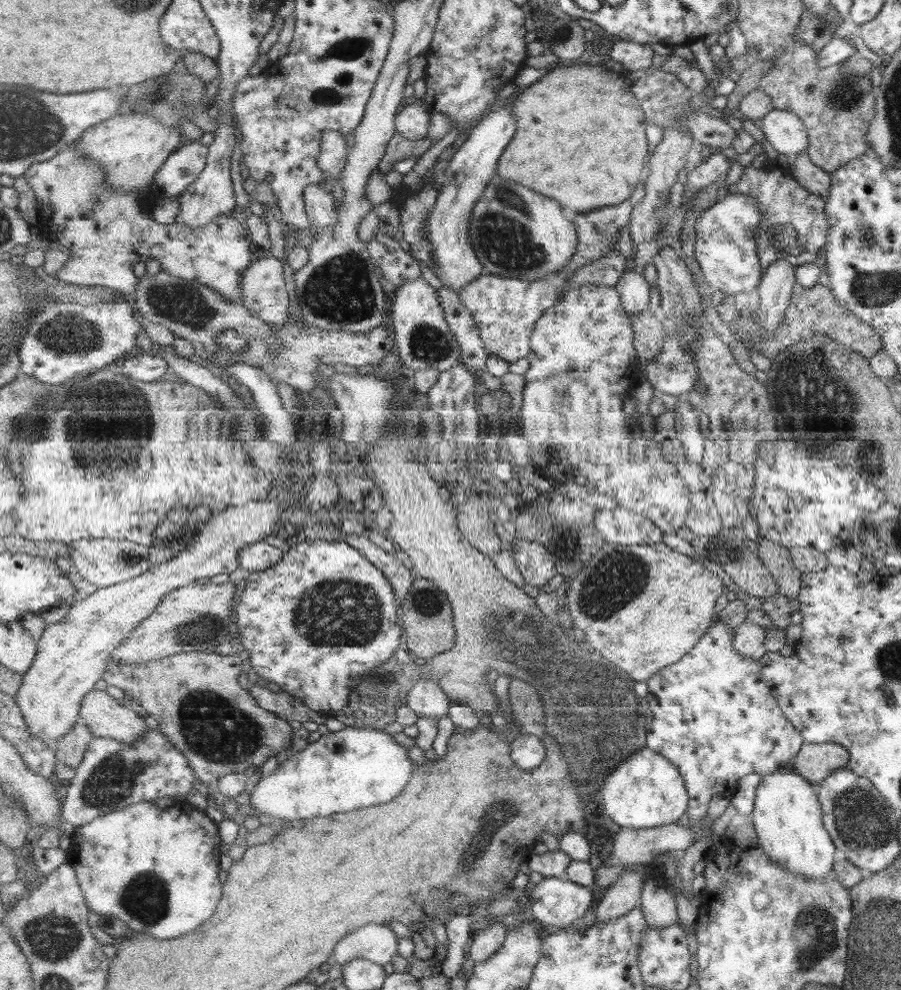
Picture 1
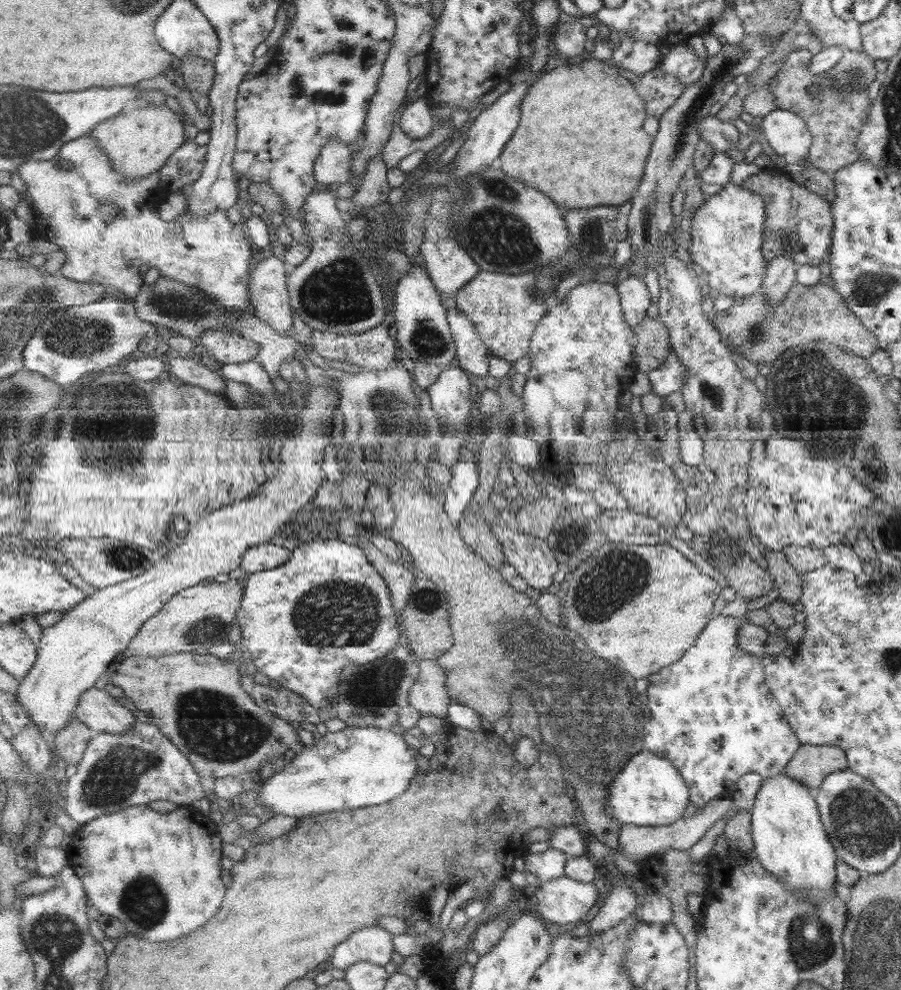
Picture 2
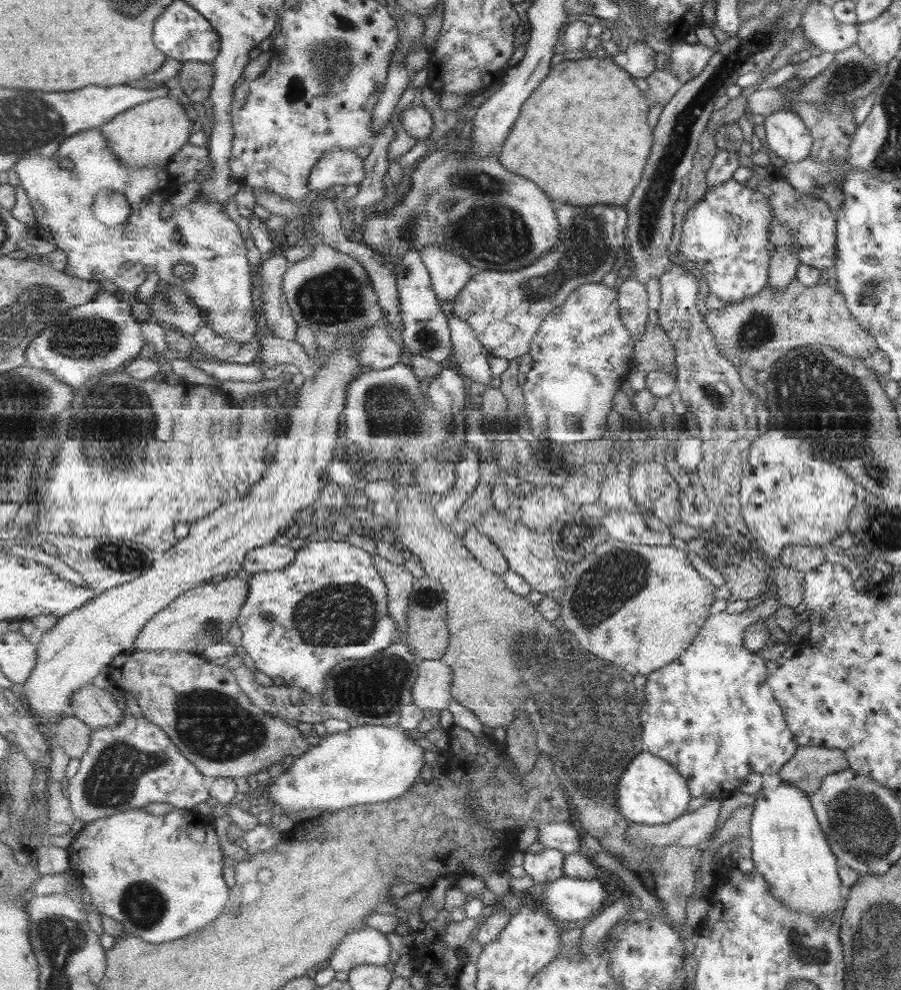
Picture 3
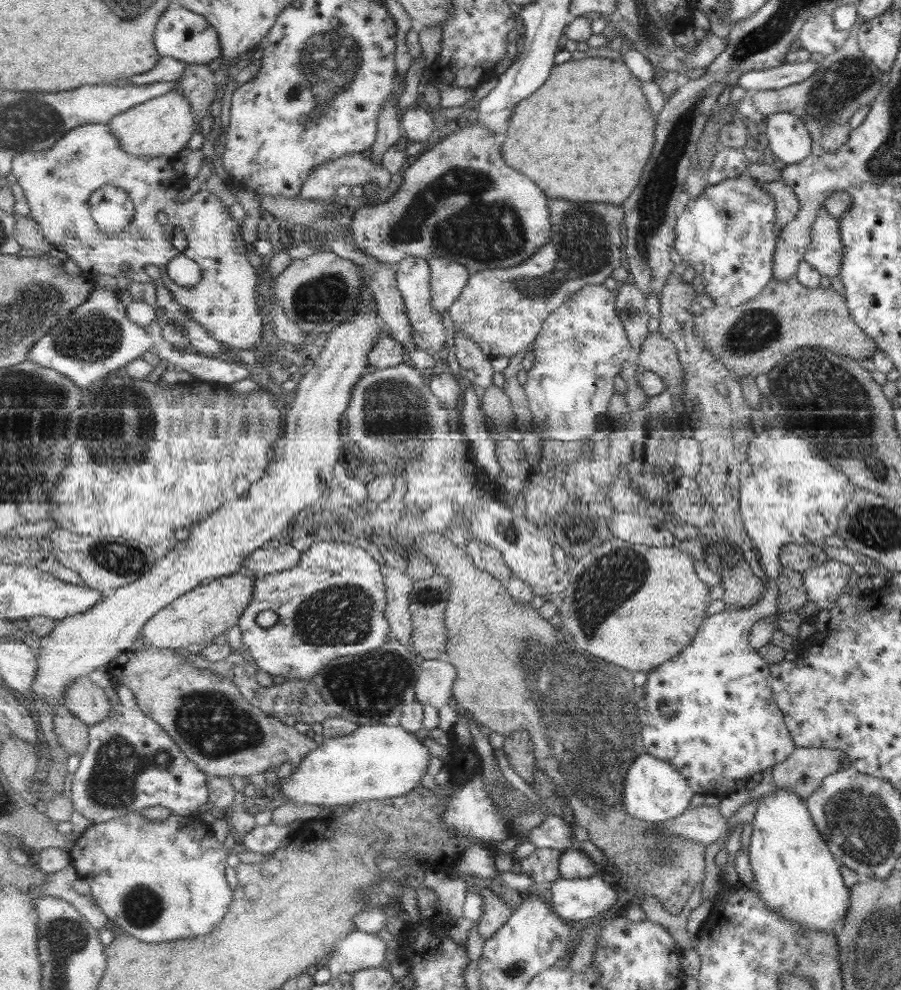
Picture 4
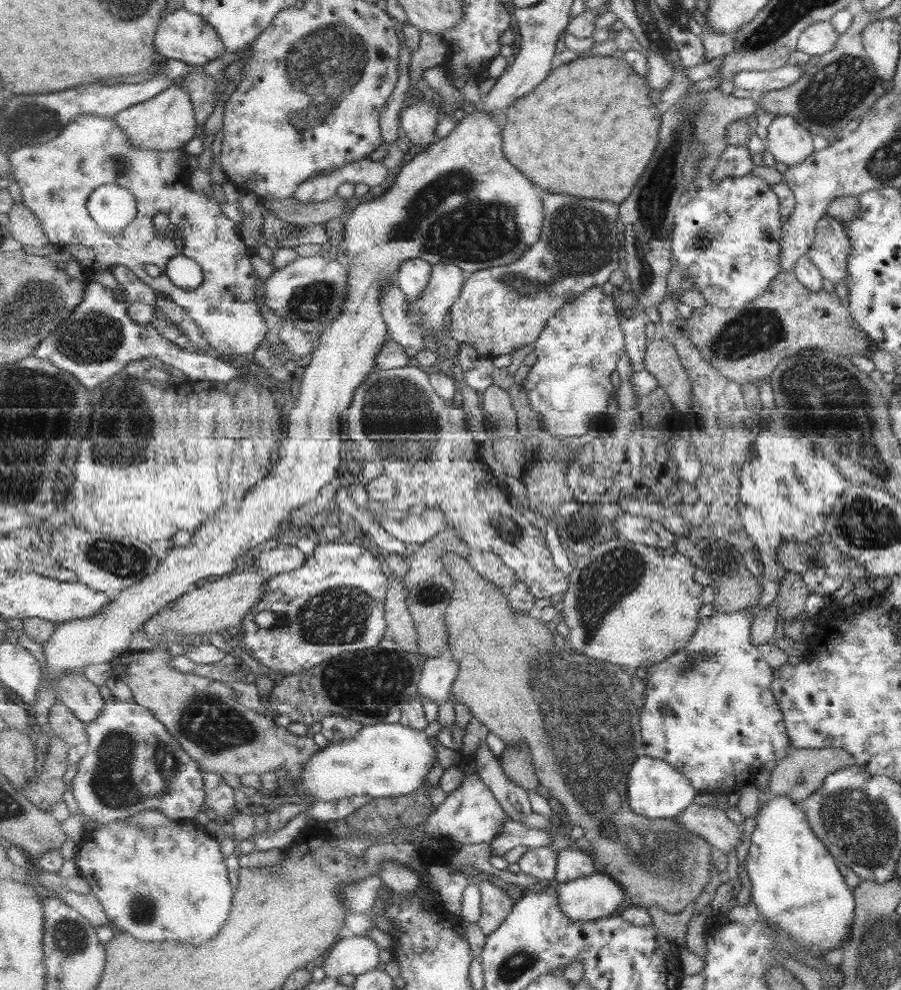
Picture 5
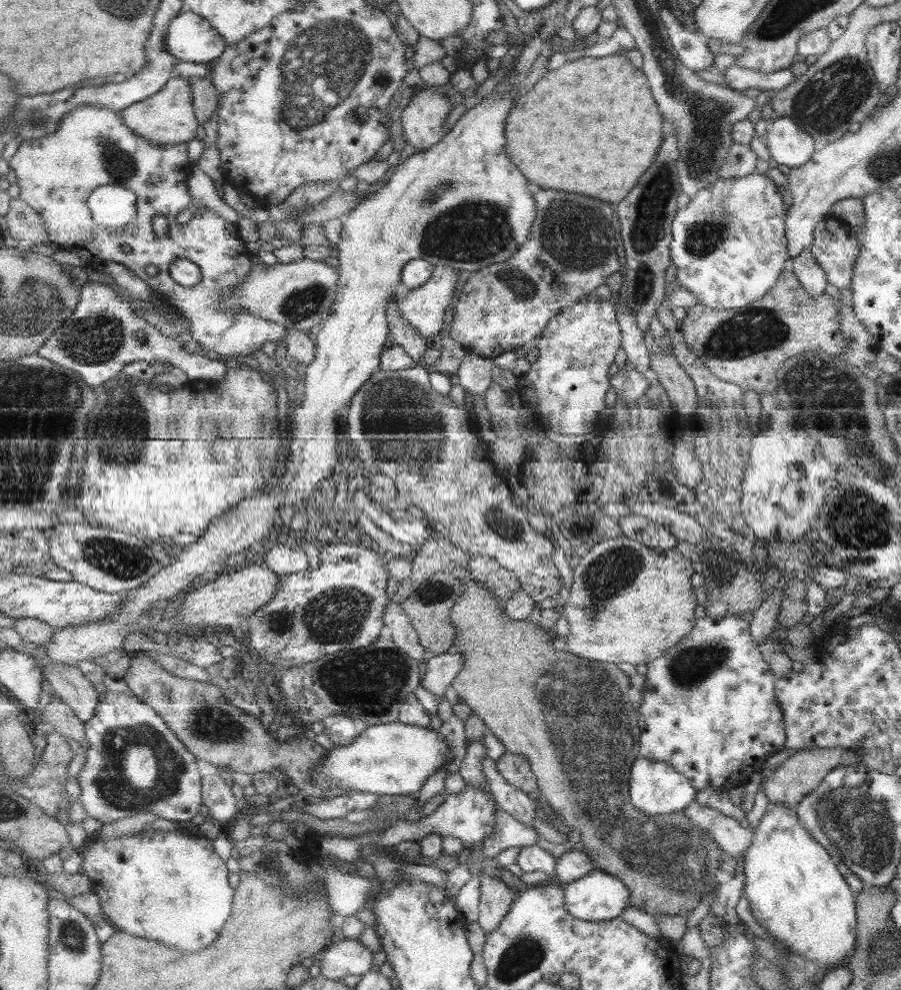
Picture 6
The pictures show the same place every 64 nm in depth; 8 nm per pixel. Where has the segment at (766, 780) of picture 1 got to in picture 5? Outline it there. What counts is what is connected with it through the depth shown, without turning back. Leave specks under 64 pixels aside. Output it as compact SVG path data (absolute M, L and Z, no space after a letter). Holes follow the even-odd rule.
M768 796L762 808L758 809L755 826L749 838L744 868L751 883L750 902L758 907L767 922L780 928L802 948L822 950L827 952L825 956L835 959L852 927L854 898L852 890L847 888L836 867L837 862L813 834L799 805L795 805L786 796Z

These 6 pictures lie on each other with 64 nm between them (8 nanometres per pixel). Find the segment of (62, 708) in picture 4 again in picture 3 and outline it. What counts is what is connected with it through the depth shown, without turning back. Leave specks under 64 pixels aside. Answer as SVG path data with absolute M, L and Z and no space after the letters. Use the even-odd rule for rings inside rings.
M74 714L60 718L55 725L57 744L69 758L83 758L90 747L91 735L94 730Z

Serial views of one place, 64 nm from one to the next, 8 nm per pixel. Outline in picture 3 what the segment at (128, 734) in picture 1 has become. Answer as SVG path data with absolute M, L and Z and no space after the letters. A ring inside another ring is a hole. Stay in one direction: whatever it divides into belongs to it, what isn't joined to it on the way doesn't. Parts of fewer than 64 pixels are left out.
M92 683L74 694L73 709L74 715L95 731L118 725L127 714L127 709L117 706L111 693Z

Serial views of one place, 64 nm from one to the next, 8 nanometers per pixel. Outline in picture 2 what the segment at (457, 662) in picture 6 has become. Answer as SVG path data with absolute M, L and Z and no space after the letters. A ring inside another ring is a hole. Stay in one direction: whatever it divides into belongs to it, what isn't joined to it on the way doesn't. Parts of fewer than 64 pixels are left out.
M419 659L418 661L421 674L410 690L410 704L417 707L422 715L433 715L444 719L448 716L450 704L453 702L446 685L445 671L441 666L437 666L435 660Z

